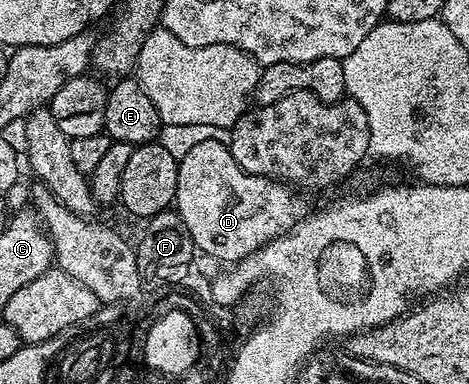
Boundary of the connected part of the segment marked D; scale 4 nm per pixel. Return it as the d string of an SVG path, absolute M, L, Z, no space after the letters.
M203 141L191 148L177 162L179 167L179 183L177 184L177 199L175 212L187 223L187 231L191 235L194 246L213 257L218 257L225 263L242 261L256 249L262 249L268 241L273 241L280 233L285 233L292 225L297 224L306 216L305 201L300 192L294 191L284 181L273 180L270 177L260 177L249 174L241 169L228 144L215 141Z

